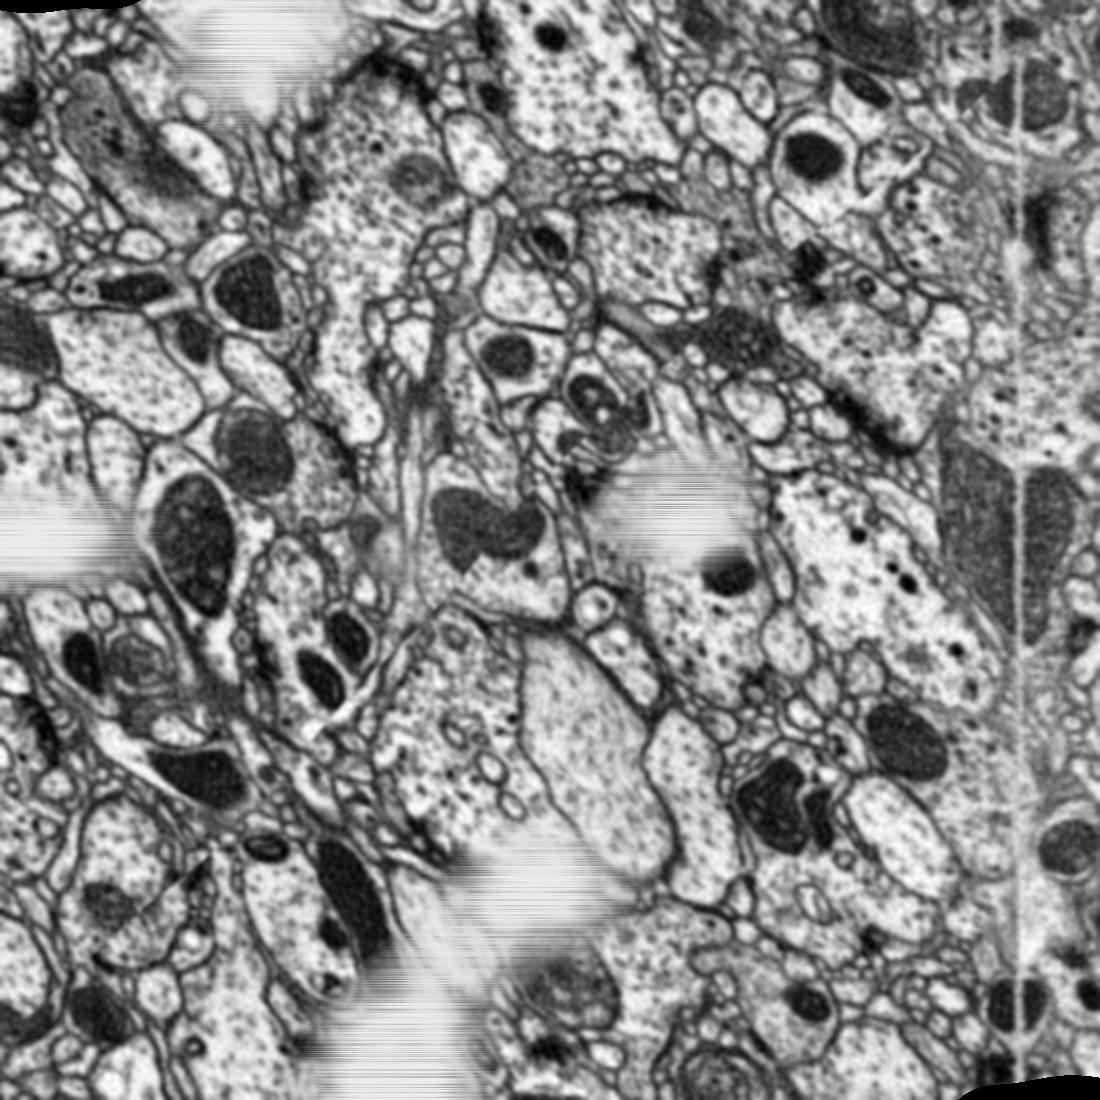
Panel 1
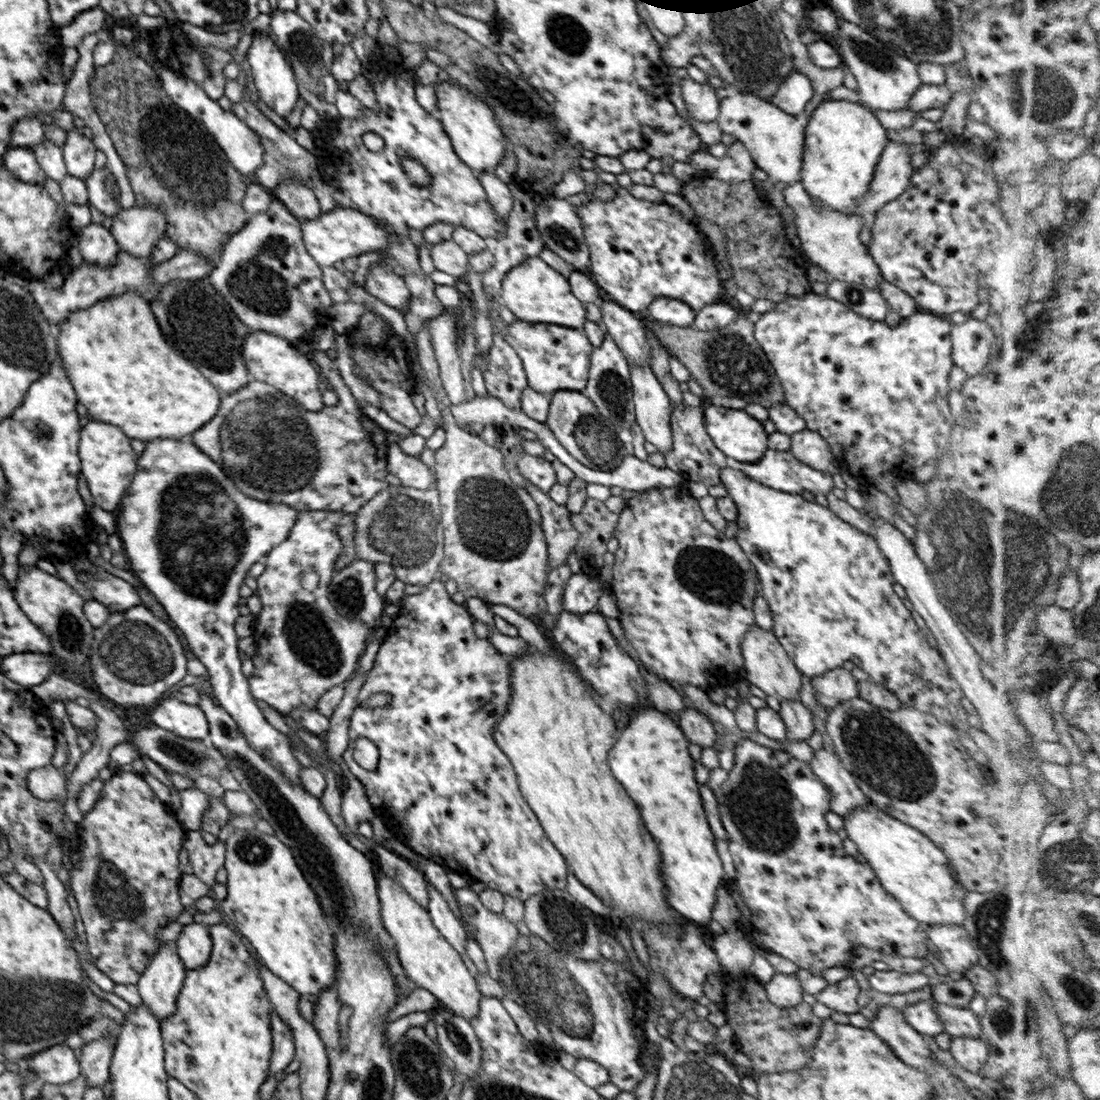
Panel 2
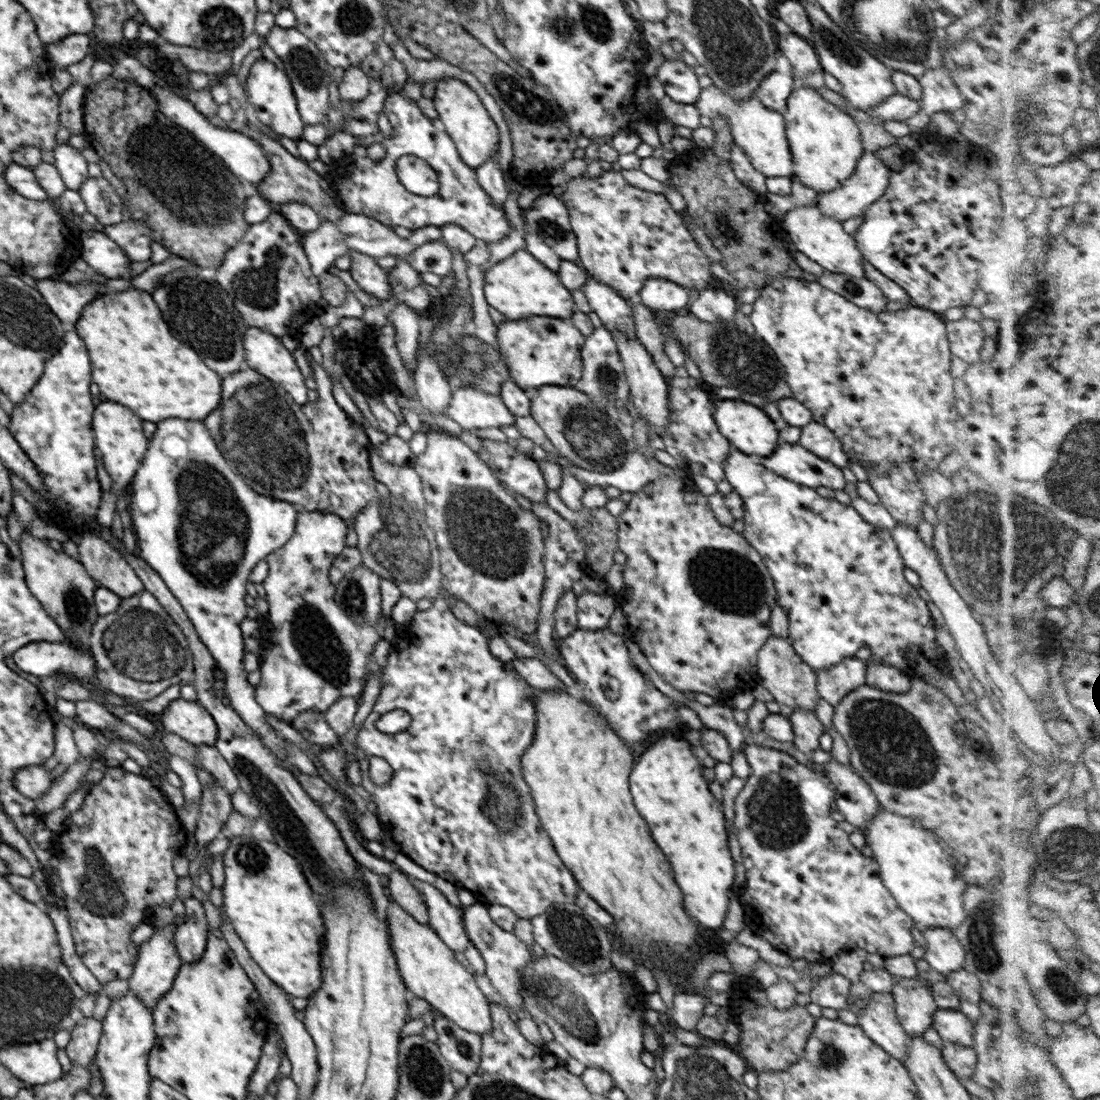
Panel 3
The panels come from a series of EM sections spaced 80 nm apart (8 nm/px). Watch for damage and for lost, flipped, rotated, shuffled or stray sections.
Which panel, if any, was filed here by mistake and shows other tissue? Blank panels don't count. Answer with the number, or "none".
none

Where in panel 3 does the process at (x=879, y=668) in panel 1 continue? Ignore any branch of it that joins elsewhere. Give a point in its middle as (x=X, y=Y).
(x=835, y=684)

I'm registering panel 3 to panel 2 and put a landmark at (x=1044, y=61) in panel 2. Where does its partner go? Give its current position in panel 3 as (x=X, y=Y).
(x=1023, y=76)

